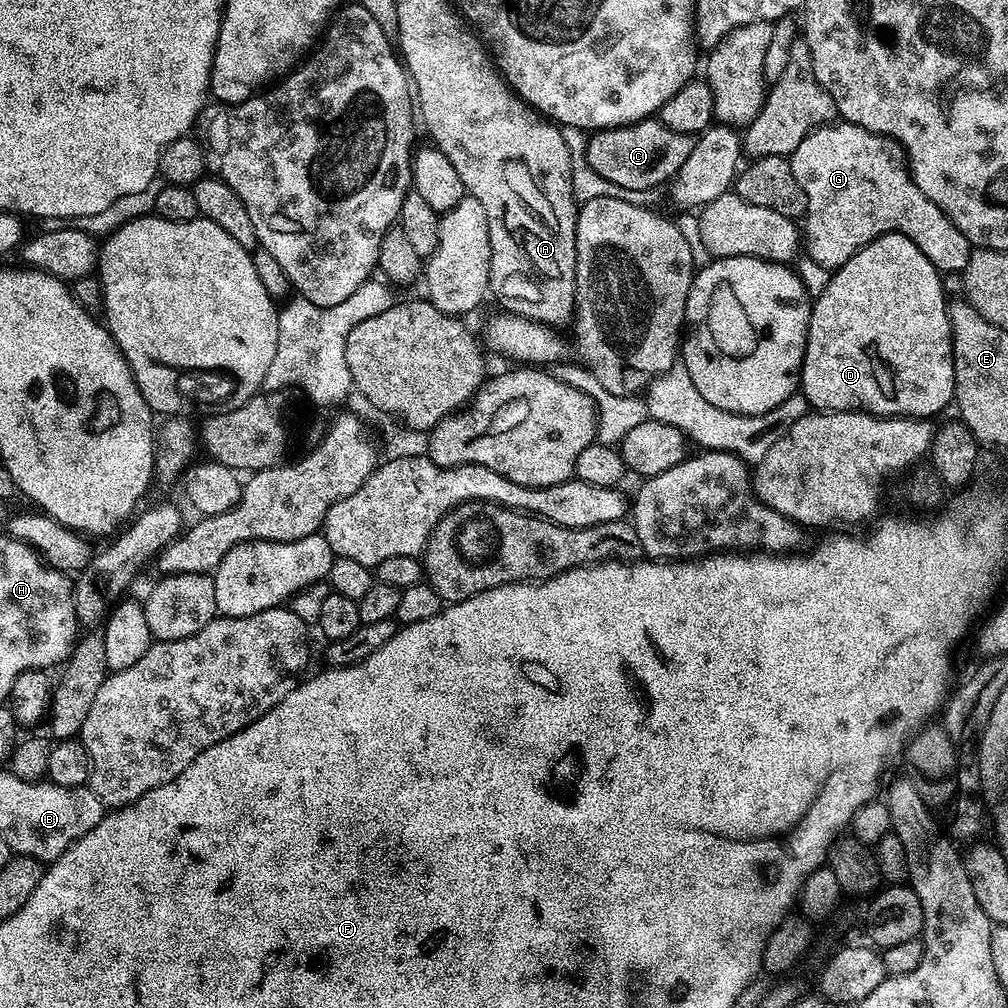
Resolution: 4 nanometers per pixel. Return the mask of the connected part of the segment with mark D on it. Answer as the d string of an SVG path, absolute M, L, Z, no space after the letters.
M887 232L854 254L841 268L831 273L828 285L820 292L820 297L812 300L812 313L808 323L808 337L804 351L804 365L800 371L799 391L808 399L809 405L817 412L870 412L873 416L911 416L913 418L936 418L947 404L953 403L954 390L954 358L952 357L952 326L948 317L949 297L944 291L941 273L900 232Z

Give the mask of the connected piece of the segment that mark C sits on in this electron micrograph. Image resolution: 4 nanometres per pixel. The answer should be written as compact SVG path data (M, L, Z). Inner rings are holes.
M658 118L639 120L637 124L621 124L619 128L601 128L593 131L588 140L588 164L595 175L606 182L614 182L614 186L622 186L633 194L640 194L647 188L656 188L668 179L675 177L682 170L686 158L690 158L690 150L694 150L696 140L687 132L670 130Z

